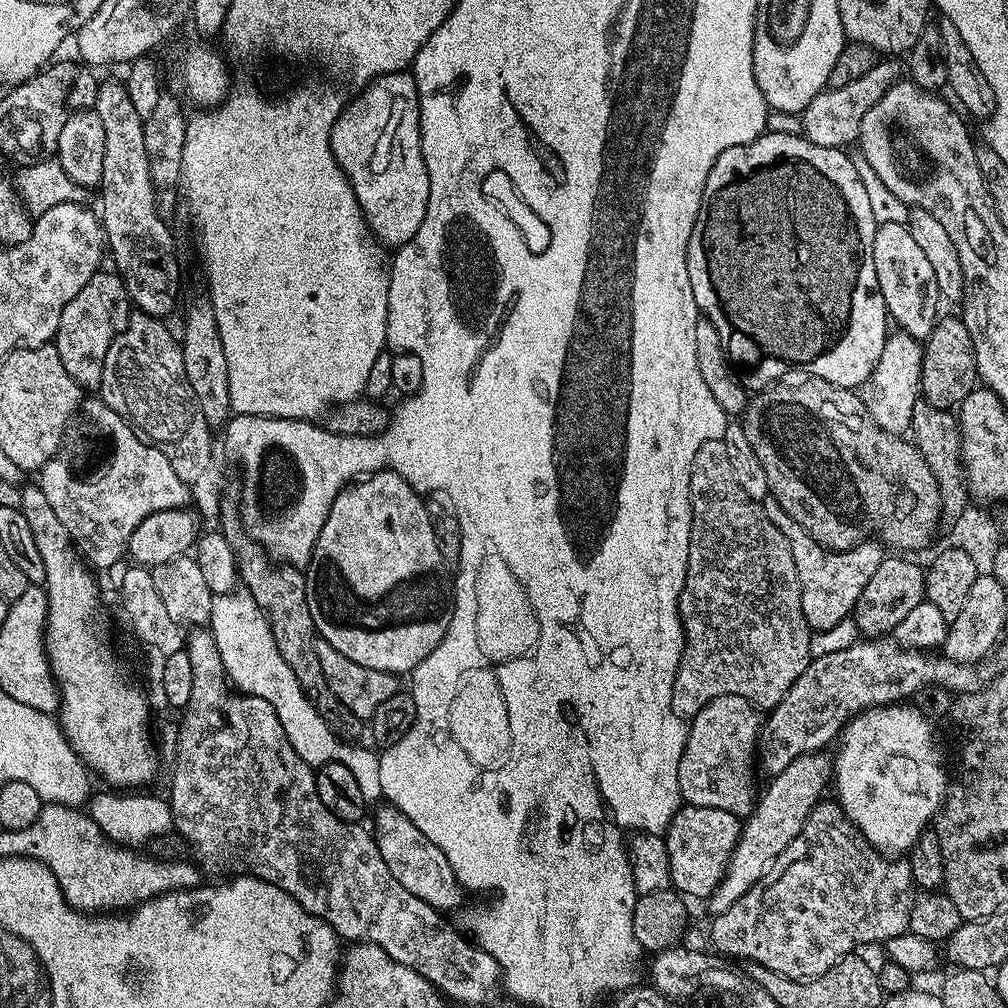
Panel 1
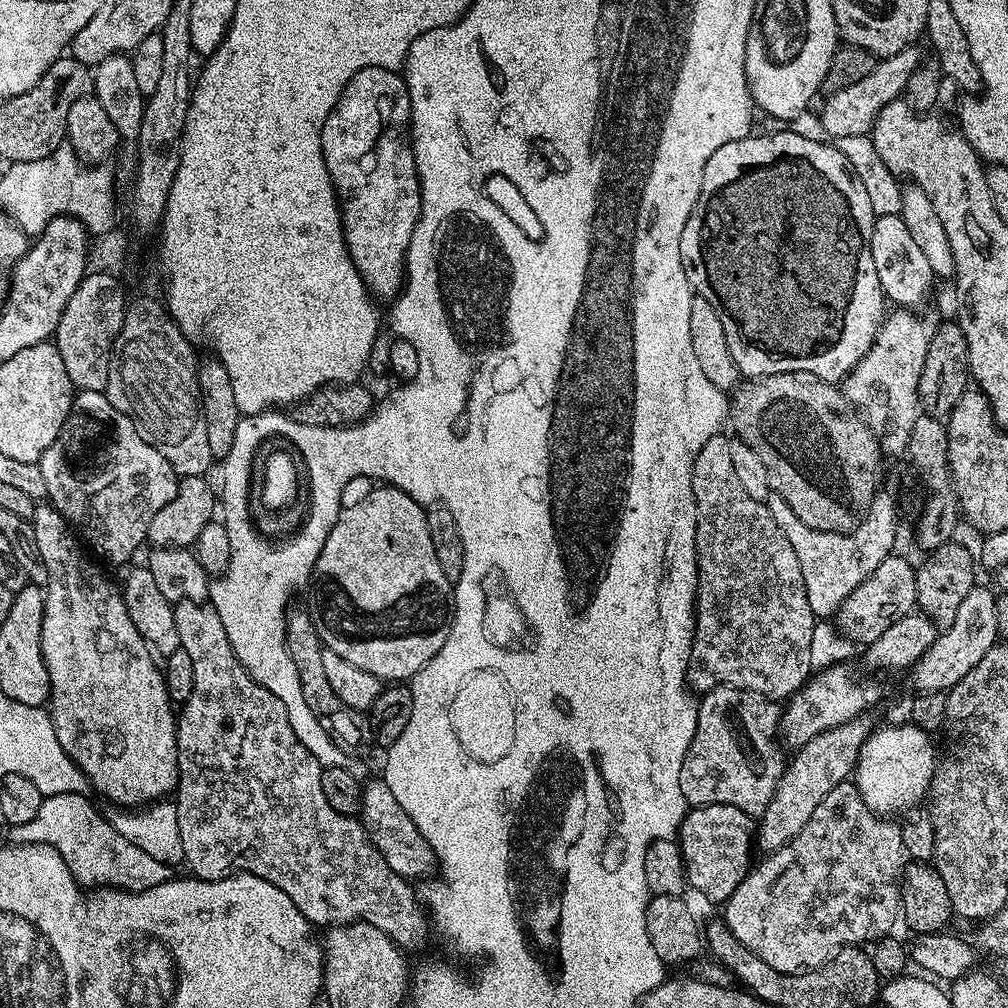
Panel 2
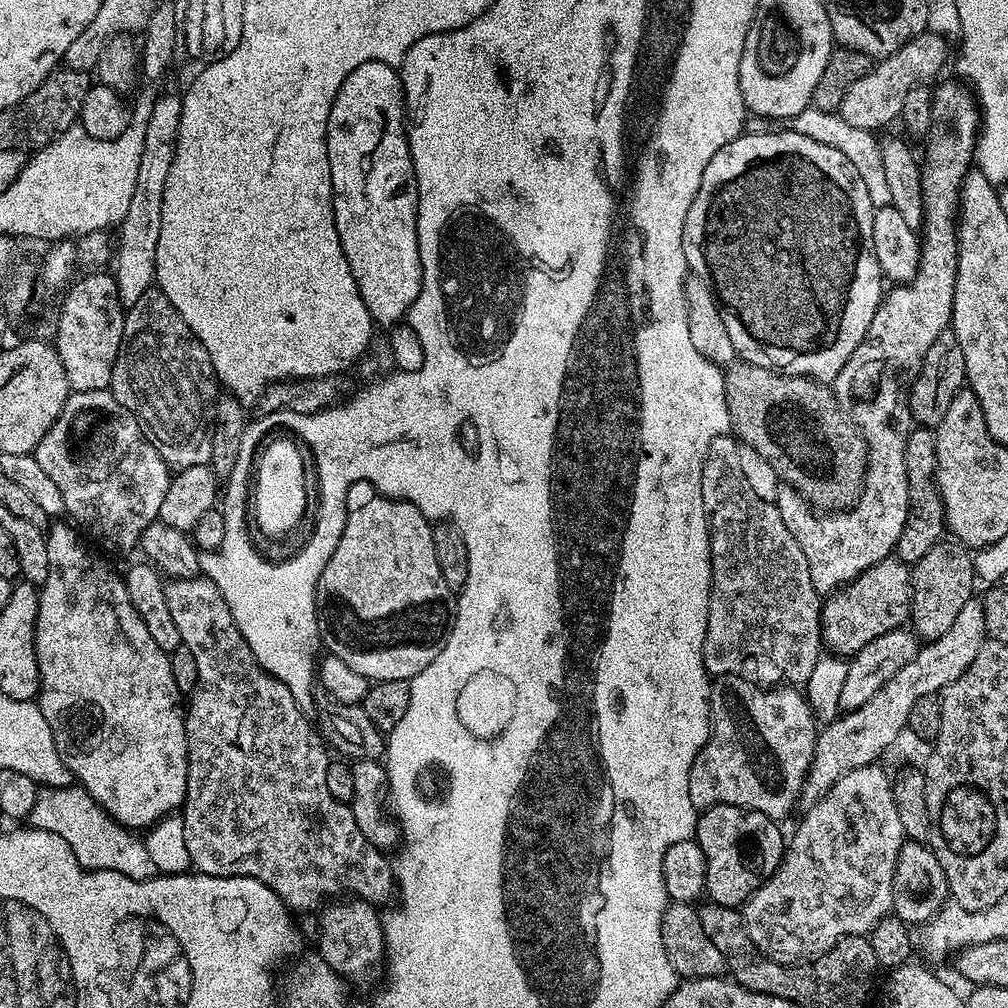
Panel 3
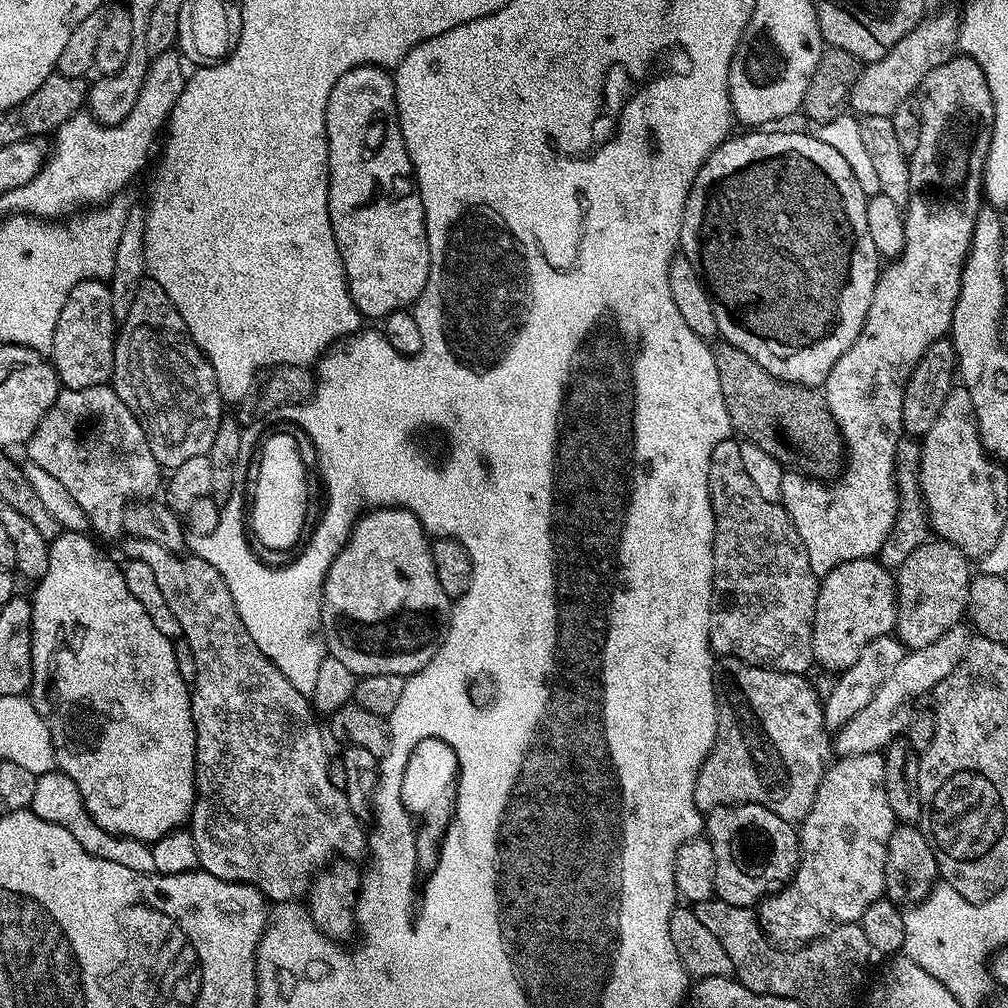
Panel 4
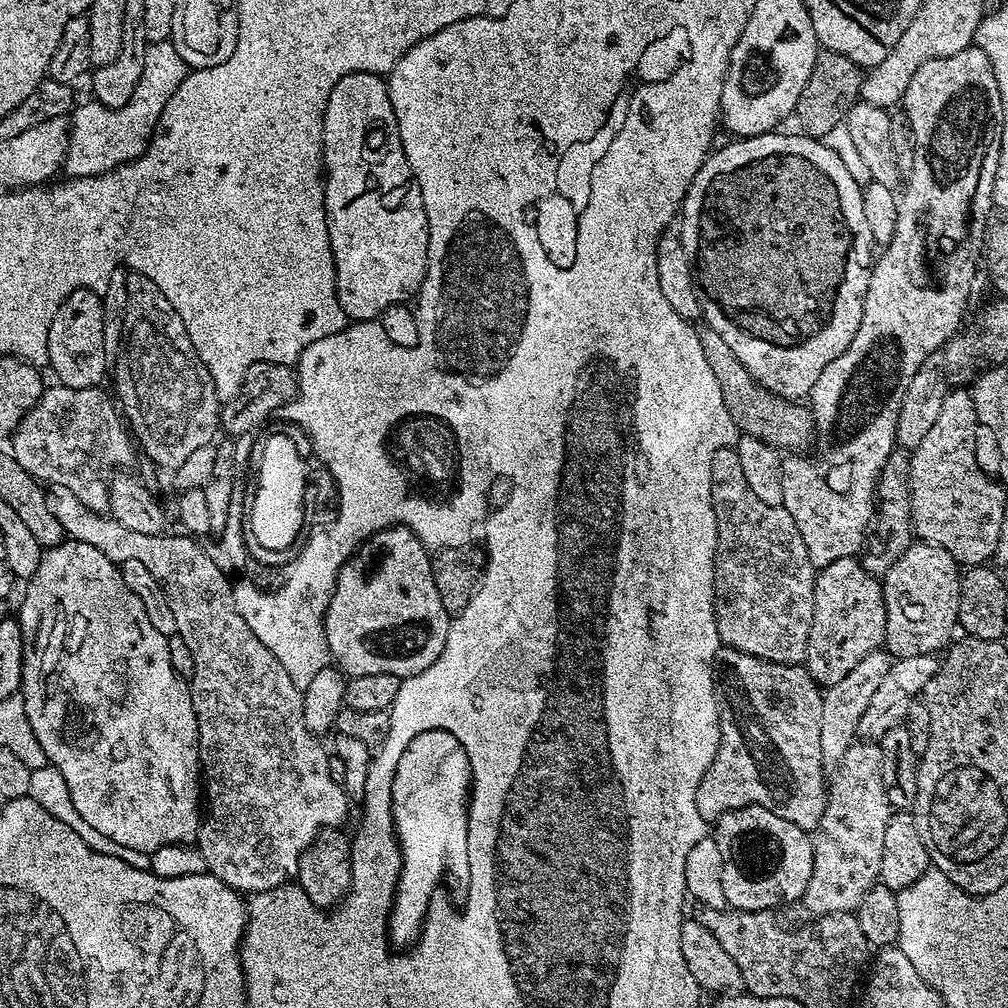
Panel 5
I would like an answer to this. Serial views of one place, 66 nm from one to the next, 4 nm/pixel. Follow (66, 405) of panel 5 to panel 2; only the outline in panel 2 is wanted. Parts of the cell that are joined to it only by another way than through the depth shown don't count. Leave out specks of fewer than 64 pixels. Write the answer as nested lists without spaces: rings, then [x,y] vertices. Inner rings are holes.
[[[103,392],[75,393],[72,409],[58,438],[54,438],[38,463],[46,482],[47,499],[79,533],[83,543],[93,553],[100,552],[101,561],[109,560],[112,564],[129,563],[127,560],[135,554],[136,547],[145,543],[154,514],[174,498],[178,483],[170,462],[142,435],[136,421],[122,414]]]

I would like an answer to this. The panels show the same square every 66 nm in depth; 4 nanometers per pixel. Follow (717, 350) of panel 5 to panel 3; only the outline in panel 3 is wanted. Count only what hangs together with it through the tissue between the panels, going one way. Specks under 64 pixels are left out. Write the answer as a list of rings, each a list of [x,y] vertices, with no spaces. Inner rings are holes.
[[[737,359],[735,362],[727,365],[723,369],[723,374],[726,410],[730,414],[730,422],[732,423],[731,431],[734,433],[737,441],[745,448],[758,450],[758,454],[762,454],[762,458],[766,458],[766,462],[770,462],[770,466],[774,466],[778,479],[788,484],[794,490],[798,490],[798,494],[802,494],[802,498],[808,501],[813,509],[823,510],[825,513],[829,513],[843,512],[851,508],[860,496],[860,491],[864,488],[864,471],[868,465],[868,447],[860,434],[859,428],[841,410],[839,402],[836,401],[836,393],[832,391],[831,387],[827,383],[819,380],[809,380],[807,376],[786,376],[782,372],[771,372],[762,366],[747,364],[742,359]]]

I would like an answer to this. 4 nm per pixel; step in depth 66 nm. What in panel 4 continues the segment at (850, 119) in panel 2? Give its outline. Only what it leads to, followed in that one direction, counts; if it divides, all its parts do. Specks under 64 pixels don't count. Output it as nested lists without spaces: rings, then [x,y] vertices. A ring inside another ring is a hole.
[[[940,10],[925,15],[906,38],[902,38],[881,60],[865,63],[860,69],[858,82],[852,87],[850,108],[861,117],[884,115],[891,117],[900,104],[909,103],[908,95],[915,93],[930,70],[945,64],[957,55],[960,42],[960,21],[957,13]]]

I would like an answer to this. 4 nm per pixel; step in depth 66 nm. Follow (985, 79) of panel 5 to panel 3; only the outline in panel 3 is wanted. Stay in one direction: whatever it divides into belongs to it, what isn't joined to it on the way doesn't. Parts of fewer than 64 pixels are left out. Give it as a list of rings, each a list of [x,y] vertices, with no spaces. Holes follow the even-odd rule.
[[[948,80],[945,84],[935,85],[932,94],[932,131],[927,137],[928,149],[922,156],[921,196],[924,203],[924,221],[920,242],[920,263],[913,272],[911,280],[892,286],[884,293],[878,310],[874,314],[874,322],[870,322],[870,330],[866,330],[866,338],[850,354],[850,362],[842,366],[830,387],[836,393],[836,401],[848,419],[860,430],[860,434],[868,447],[868,465],[864,471],[864,488],[851,508],[843,512],[814,514],[808,501],[786,483],[781,483],[775,498],[776,512],[782,514],[782,522],[786,522],[786,530],[794,534],[798,546],[802,546],[802,554],[806,554],[806,566],[810,566],[810,582],[814,582],[814,590],[821,594],[831,594],[841,584],[848,584],[858,574],[862,574],[870,566],[882,562],[893,555],[896,543],[902,534],[902,526],[908,517],[908,483],[906,482],[906,442],[911,434],[914,421],[908,405],[908,392],[916,381],[922,362],[926,358],[926,350],[930,350],[934,338],[938,334],[949,331],[952,323],[952,303],[954,302],[954,286],[956,285],[956,226],[960,211],[960,187],[964,177],[968,175],[974,164],[976,138],[980,130],[980,109],[973,89],[967,83],[955,84]]]

